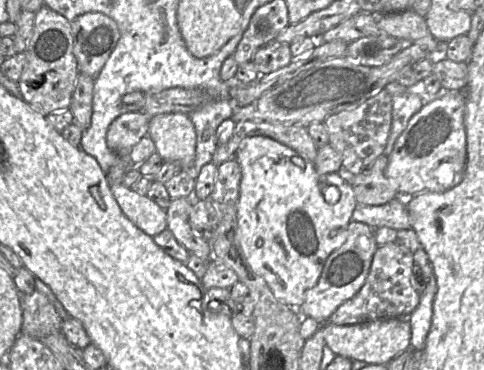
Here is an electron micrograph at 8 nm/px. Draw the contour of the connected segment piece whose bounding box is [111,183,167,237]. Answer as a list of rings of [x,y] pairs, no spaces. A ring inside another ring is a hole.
[[[122,183],[112,185],[111,191],[124,215],[145,234],[154,237],[167,229],[166,210],[161,208],[147,196],[139,195]]]

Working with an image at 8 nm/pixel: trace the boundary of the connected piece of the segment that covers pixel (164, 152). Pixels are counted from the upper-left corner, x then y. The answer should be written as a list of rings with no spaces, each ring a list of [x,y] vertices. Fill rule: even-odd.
[[[165,113],[151,117],[148,136],[154,142],[156,152],[164,161],[175,162],[182,169],[190,170],[195,159],[196,132],[188,114]]]

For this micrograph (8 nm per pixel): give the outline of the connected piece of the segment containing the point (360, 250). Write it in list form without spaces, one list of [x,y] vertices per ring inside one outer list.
[[[362,222],[349,223],[345,242],[328,256],[316,285],[306,293],[303,304],[297,309],[302,317],[310,317],[324,324],[340,305],[358,293],[367,279],[374,253],[379,247],[374,230]]]

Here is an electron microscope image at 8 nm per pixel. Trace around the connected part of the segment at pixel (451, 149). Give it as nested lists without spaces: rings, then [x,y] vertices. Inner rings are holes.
[[[466,90],[447,91],[427,101],[408,122],[397,138],[385,174],[394,182],[399,196],[423,192],[441,192],[452,186],[454,174],[466,166],[467,134],[465,127]],[[447,164],[450,164],[450,169]]]

